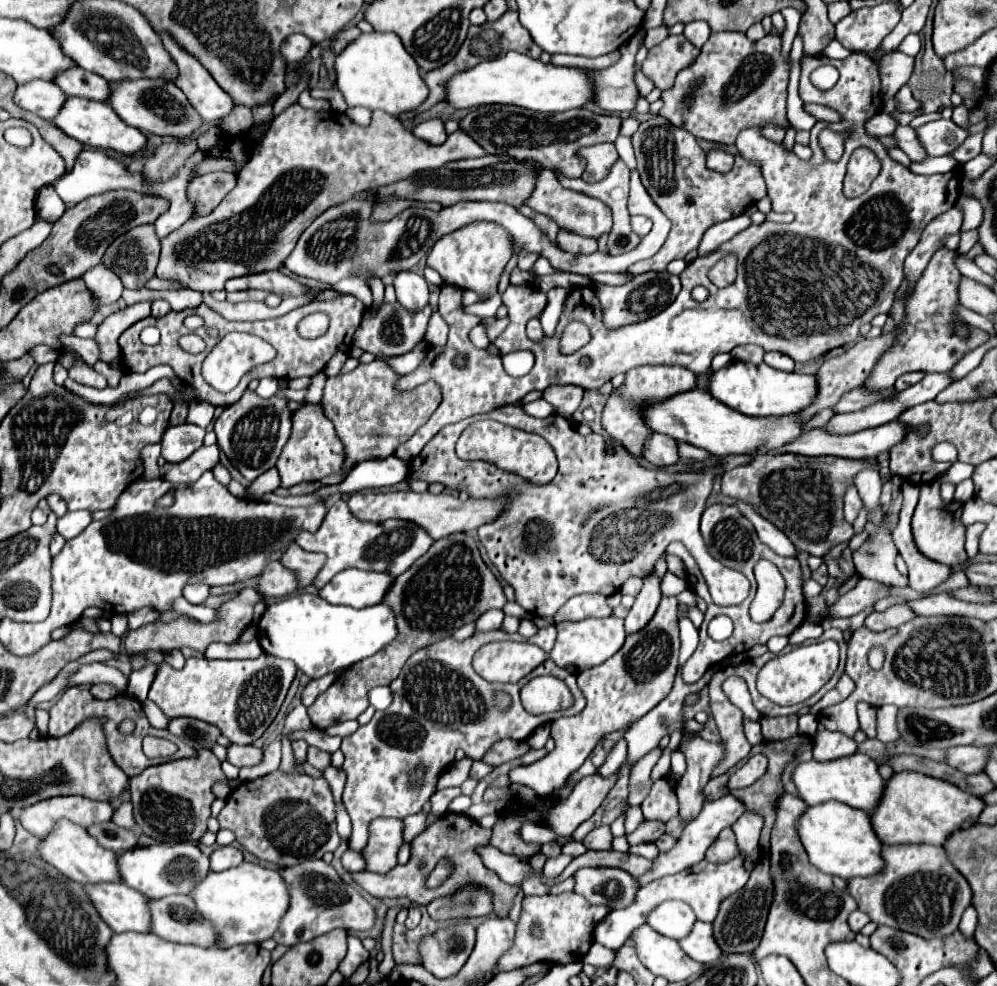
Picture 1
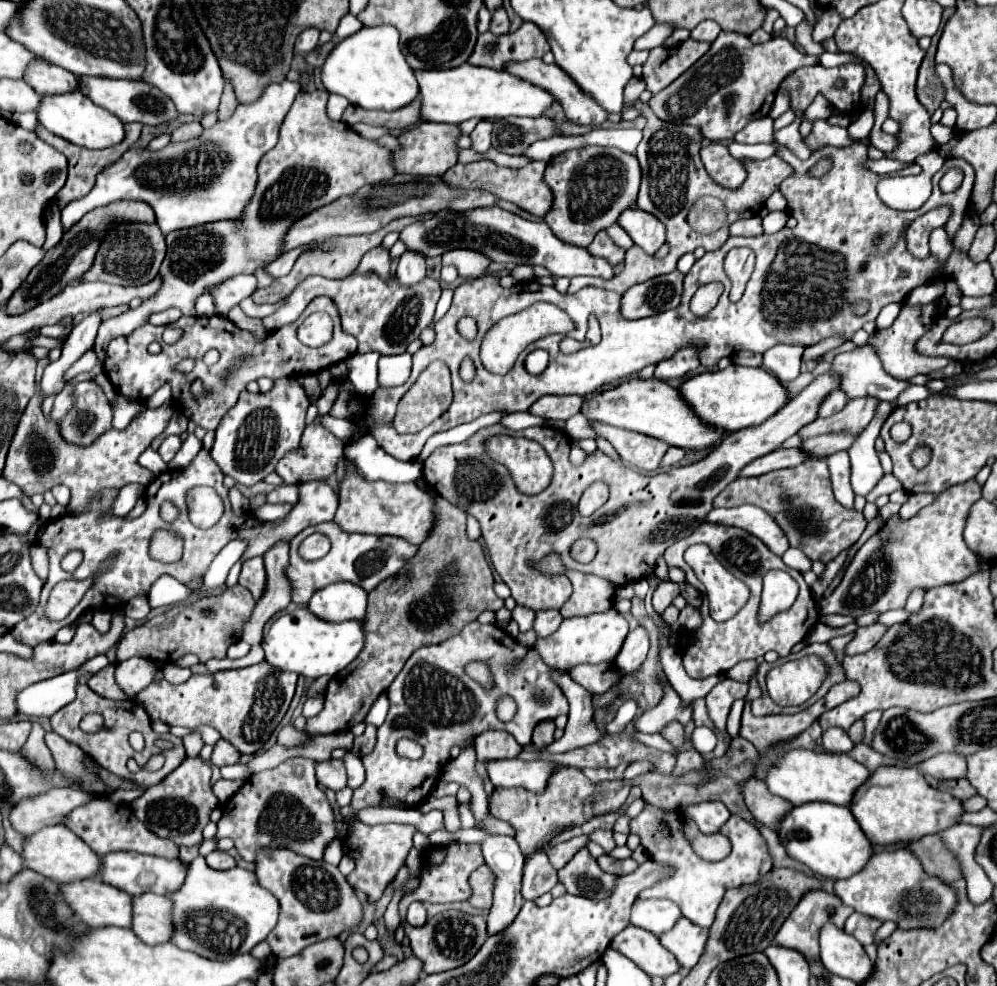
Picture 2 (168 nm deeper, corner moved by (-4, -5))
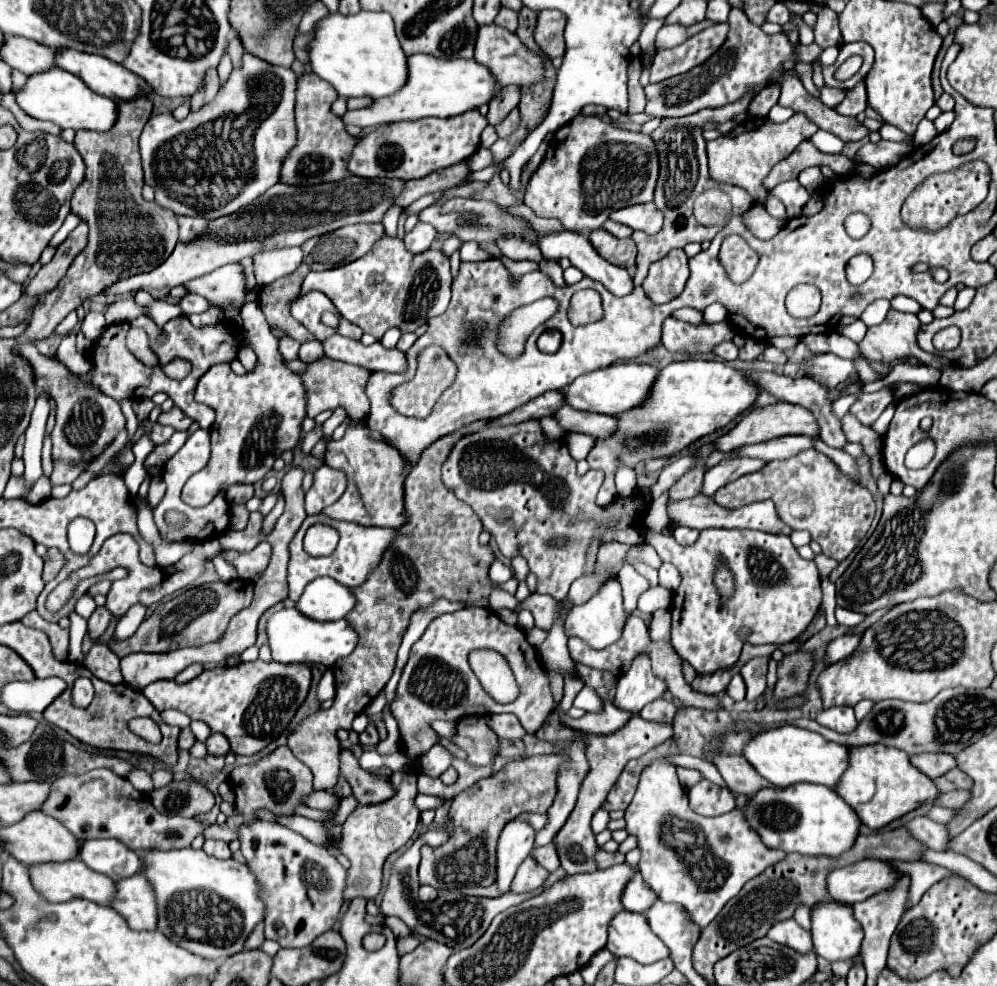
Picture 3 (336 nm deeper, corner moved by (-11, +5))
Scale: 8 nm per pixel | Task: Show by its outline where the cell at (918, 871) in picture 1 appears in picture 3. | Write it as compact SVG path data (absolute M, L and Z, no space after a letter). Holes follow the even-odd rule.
M864 859L854 865L834 869L826 879L826 887L834 901L854 905L884 889L890 889L898 877L900 873L894 871L890 863Z

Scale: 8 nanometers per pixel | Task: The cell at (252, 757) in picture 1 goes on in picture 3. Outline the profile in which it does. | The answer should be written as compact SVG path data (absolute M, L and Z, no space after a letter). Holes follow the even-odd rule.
M212 733L206 739L206 749L208 749L208 755L226 755L230 751L230 743L228 743L228 739L224 735Z

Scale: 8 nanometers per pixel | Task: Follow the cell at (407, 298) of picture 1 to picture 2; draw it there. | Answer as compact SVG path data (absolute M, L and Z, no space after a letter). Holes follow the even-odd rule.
M405 251L399 257L399 267L397 267L395 275L403 287L421 283L425 279L425 257L421 253Z

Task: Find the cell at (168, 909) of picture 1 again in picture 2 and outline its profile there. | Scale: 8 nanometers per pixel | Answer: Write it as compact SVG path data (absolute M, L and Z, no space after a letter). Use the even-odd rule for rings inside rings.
M155 893L133 897L133 933L147 945L169 943L175 933L171 923L171 901Z

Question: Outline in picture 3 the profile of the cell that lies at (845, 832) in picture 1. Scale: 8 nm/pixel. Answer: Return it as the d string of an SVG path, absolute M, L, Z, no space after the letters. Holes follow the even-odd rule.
M814 783L760 789L754 797L748 797L742 811L750 829L762 837L764 845L800 855L838 857L854 845L860 827L856 811L834 789Z

